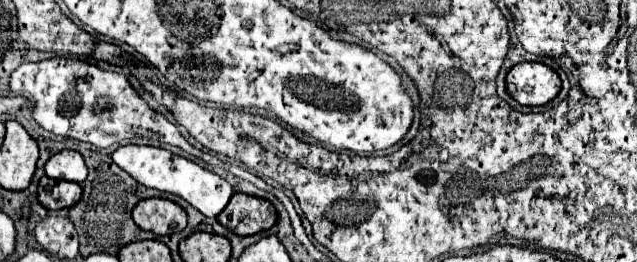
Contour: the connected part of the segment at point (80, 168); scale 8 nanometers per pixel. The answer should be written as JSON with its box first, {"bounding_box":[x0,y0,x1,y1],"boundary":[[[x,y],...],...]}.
{"bounding_box":[46,151,88,183],"boundary":[[[60,151],[46,163],[46,175],[52,179],[64,179],[82,183],[88,175],[88,169],[84,165],[84,159],[78,151]]]}

